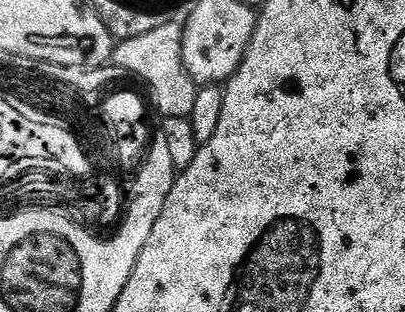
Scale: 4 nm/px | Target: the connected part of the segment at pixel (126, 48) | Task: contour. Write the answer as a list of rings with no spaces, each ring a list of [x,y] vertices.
[[[168,20],[144,36],[135,36],[132,40],[118,42],[112,55],[113,65],[119,70],[127,70],[140,80],[152,92],[152,100],[163,118],[189,118],[192,104],[196,104],[199,87],[188,76],[182,59],[182,26]]]

